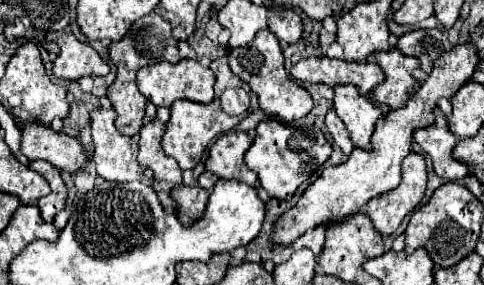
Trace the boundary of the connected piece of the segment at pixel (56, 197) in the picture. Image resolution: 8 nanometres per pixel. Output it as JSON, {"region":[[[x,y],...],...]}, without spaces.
{"region":[[[34,160],[34,162],[30,162],[30,168],[36,170],[36,172],[40,172],[40,174],[48,180],[48,184],[50,184],[50,188],[52,188],[52,192],[50,192],[46,198],[40,198],[40,202],[38,202],[40,212],[42,212],[42,218],[44,218],[46,222],[52,222],[54,216],[56,216],[56,214],[64,208],[64,204],[66,204],[66,186],[64,186],[64,180],[62,180],[62,176],[60,176],[60,170],[56,170],[50,162],[44,162],[44,160]]]}

